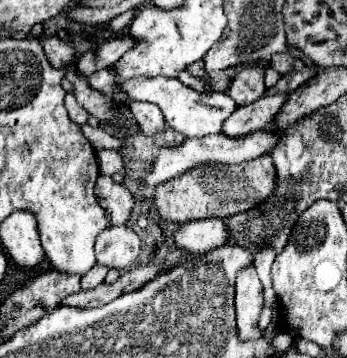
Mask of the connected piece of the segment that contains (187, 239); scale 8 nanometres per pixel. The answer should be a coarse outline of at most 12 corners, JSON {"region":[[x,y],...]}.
{"region":[[222,218],[180,226],[174,242],[192,254],[230,244]]}

